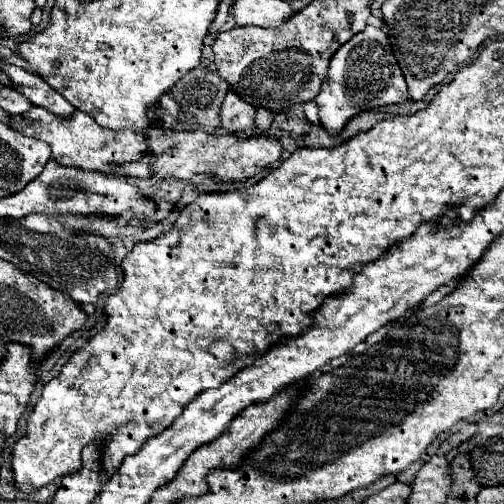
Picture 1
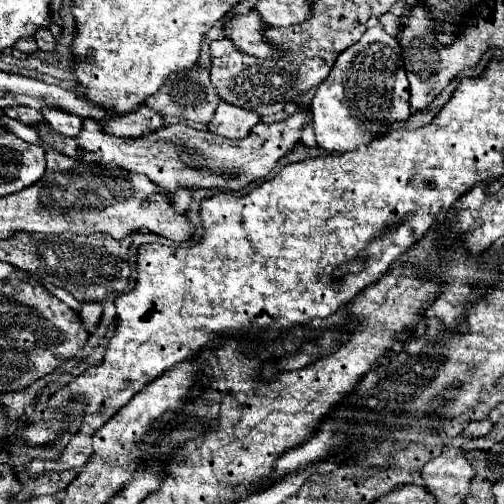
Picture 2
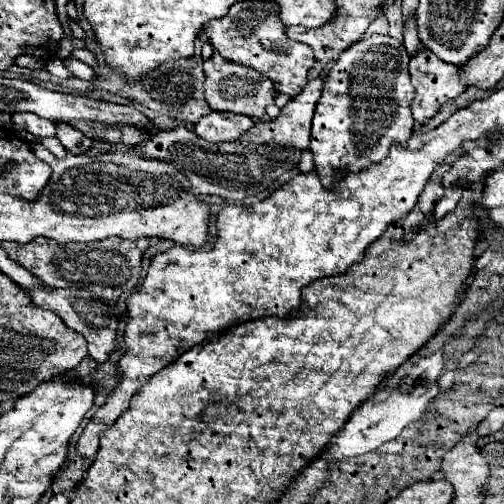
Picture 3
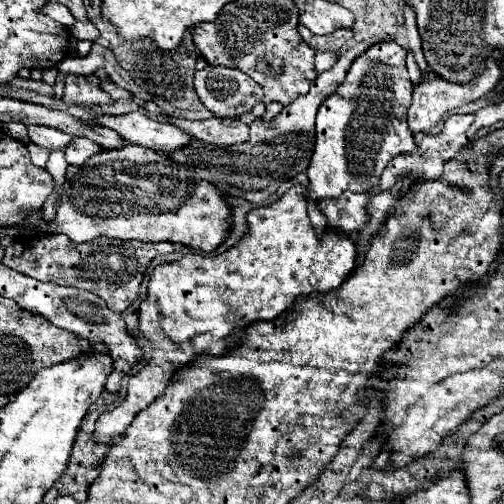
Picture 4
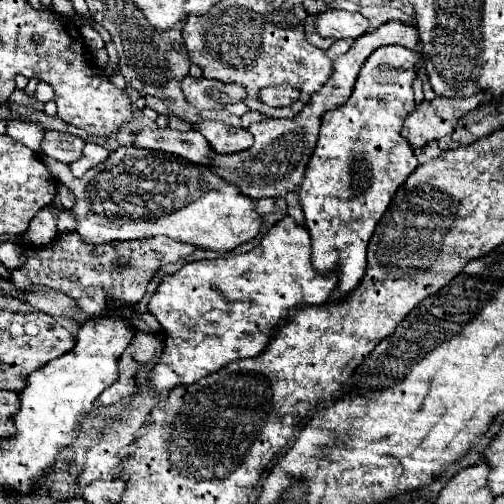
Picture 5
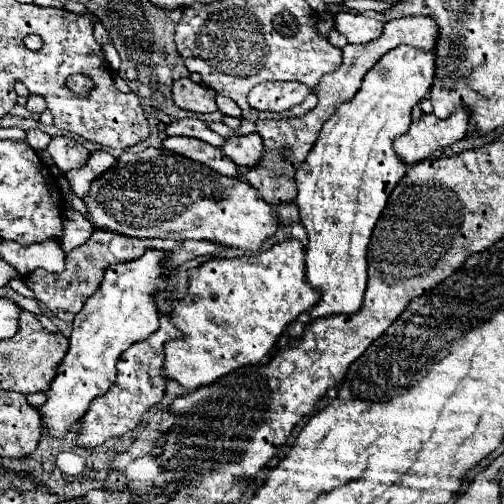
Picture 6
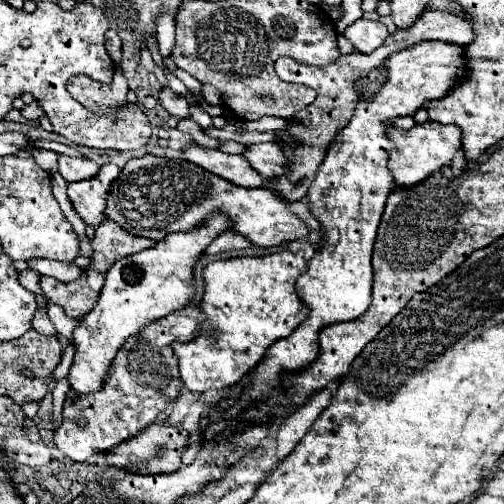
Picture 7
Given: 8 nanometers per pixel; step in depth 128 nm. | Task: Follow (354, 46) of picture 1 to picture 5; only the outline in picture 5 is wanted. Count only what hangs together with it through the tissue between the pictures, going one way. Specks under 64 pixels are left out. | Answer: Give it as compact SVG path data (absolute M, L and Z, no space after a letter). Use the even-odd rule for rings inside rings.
M404 46L378 48L364 62L350 100L336 110L326 112L322 118L320 138L318 138L316 150L306 166L306 174L304 174L304 180L298 190L298 200L300 200L306 228L308 228L310 240L312 240L312 258L310 258L312 266L320 274L338 270L338 284L336 284L338 298L346 298L360 284L360 280L366 272L368 240L370 240L378 220L386 212L394 192L406 182L406 178L418 166L416 156L414 156L410 144L400 136L400 130L402 130L406 116L416 106L412 82L418 76L420 68L422 68L422 62L414 50L408 50Z

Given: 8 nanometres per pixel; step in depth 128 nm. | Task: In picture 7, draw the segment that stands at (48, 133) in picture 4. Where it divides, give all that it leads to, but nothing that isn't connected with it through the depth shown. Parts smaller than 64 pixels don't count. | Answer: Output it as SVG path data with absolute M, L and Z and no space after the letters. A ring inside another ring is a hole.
M58 156L58 172L62 174L62 178L66 182L80 182L80 180L88 180L90 176L96 176L96 170L100 170L100 166L92 160L86 158L70 158L70 156Z

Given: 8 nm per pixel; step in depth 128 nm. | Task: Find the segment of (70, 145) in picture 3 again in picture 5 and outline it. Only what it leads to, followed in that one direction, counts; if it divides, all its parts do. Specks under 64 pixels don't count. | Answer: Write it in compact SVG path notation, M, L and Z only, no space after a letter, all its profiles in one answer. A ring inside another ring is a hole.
M86 144L86 146L84 146L82 158L80 158L78 162L70 164L70 170L72 170L72 174L74 174L76 178L82 178L90 168L102 164L102 162L108 158L108 154L110 154L110 152L108 152L104 146L98 146L98 144Z

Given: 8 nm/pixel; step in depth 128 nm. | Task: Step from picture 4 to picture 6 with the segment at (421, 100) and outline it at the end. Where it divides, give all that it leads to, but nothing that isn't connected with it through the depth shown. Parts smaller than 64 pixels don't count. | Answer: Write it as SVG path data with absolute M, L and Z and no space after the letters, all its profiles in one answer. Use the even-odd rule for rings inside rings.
M458 108L448 120L438 120L434 114L422 116L410 130L394 140L396 156L406 164L416 164L430 158L434 152L462 140L468 130L468 112Z

